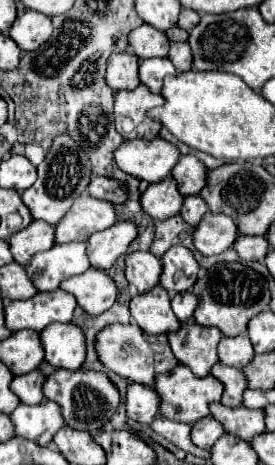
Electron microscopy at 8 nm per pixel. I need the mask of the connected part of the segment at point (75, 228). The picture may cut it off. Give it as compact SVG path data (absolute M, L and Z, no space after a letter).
M84 194L72 204L72 208L64 214L64 218L54 226L54 240L56 244L86 242L90 234L98 230L106 230L114 222L116 222L116 214L112 204Z

